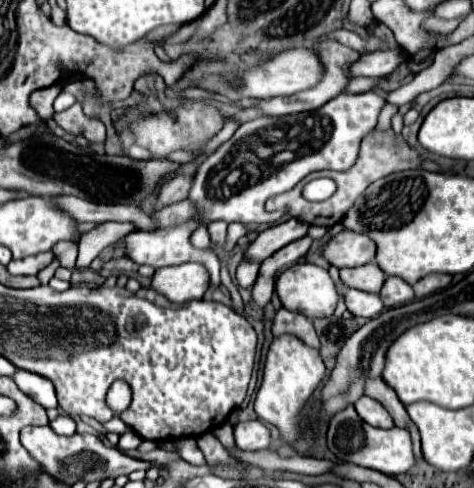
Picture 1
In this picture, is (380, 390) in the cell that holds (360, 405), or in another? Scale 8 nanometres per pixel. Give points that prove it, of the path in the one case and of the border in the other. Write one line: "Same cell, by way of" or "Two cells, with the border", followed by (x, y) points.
Two cells, with the border (364, 395), (381, 402), (387, 409), (387, 412), (393, 417), (395, 426)

